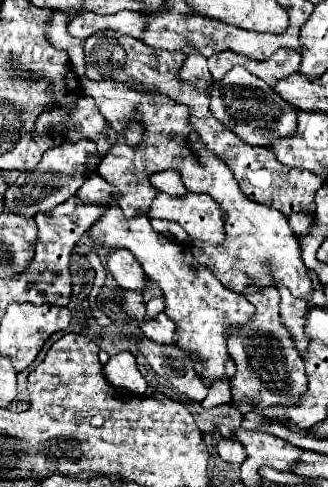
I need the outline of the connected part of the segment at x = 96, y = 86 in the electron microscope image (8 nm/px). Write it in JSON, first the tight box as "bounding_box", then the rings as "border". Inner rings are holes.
{"bounding_box":[80,80,312,298],"border":[[[80,80],[80,88],[84,94],[94,98],[102,116],[110,122],[114,130],[118,130],[118,140],[112,150],[102,158],[98,174],[122,192],[118,206],[124,210],[126,218],[134,218],[136,214],[146,214],[150,210],[152,200],[158,194],[158,190],[150,184],[152,174],[176,170],[180,172],[188,192],[208,194],[224,214],[224,246],[196,242],[194,238],[188,238],[184,242],[202,266],[208,266],[208,270],[212,270],[212,274],[216,274],[216,278],[220,278],[220,282],[228,290],[238,294],[244,292],[248,284],[262,288],[282,282],[296,298],[312,296],[312,282],[306,274],[304,262],[300,258],[300,244],[288,220],[278,210],[252,202],[244,196],[230,168],[220,158],[210,154],[210,150],[202,146],[196,130],[190,128],[190,110],[186,104],[176,102],[160,92],[138,90],[128,82],[122,84],[114,80]],[[128,122],[140,122],[146,128],[146,138],[140,148],[128,146],[122,136],[122,130],[128,126]],[[176,140],[192,144],[174,144]]]}

